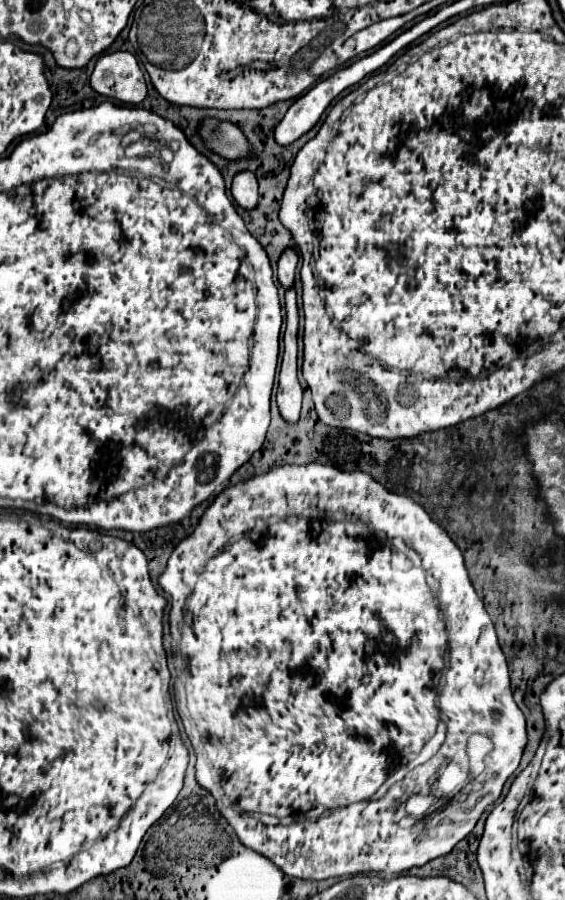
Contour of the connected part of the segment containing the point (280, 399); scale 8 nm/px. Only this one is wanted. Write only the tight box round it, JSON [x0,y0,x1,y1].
[277,288,303,424]

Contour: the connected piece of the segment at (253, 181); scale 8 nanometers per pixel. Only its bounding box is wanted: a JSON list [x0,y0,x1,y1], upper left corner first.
[231,170,259,208]

